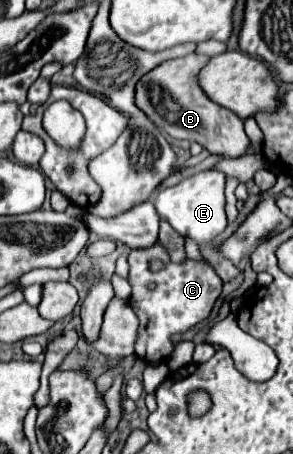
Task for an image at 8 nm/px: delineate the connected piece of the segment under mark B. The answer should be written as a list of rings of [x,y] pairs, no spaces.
[[[189,54],[163,62],[137,84],[137,106],[155,122],[157,128],[177,140],[201,144],[211,154],[225,154],[229,158],[243,156],[249,148],[249,138],[243,130],[243,120],[227,108],[211,102],[203,88],[197,84],[197,70],[209,62],[209,56]]]

